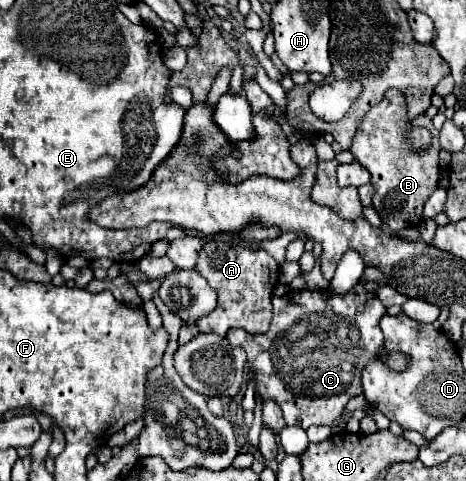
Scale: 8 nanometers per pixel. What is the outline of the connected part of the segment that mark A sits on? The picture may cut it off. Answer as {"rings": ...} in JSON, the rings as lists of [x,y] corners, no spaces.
{"rings":[[[248,223],[248,227],[244,227],[242,233],[238,235],[238,239],[240,239],[238,243],[230,243],[230,241],[216,243],[214,241],[214,243],[206,243],[202,247],[198,263],[196,263],[196,271],[202,277],[206,277],[210,287],[218,293],[216,311],[212,311],[212,313],[200,317],[200,321],[196,321],[196,325],[202,333],[216,333],[216,335],[224,337],[226,331],[232,327],[242,327],[248,333],[268,331],[270,317],[272,317],[270,297],[278,283],[276,281],[278,265],[270,253],[264,249],[252,249],[248,243],[250,241],[254,241],[254,243],[270,241],[270,239],[276,239],[278,235],[280,235],[278,227],[264,227],[262,223]]]}

